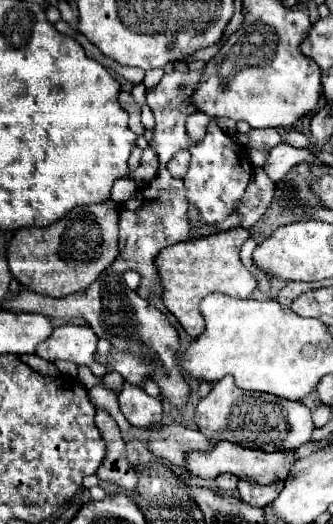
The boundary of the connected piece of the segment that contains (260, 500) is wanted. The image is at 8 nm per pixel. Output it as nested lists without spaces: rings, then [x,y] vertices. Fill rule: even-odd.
[[[282,480],[278,484],[266,484],[266,486],[260,486],[260,484],[250,484],[250,482],[238,482],[238,492],[240,492],[240,498],[252,506],[260,506],[264,508],[266,504],[274,502],[278,498],[278,494],[282,492]]]

